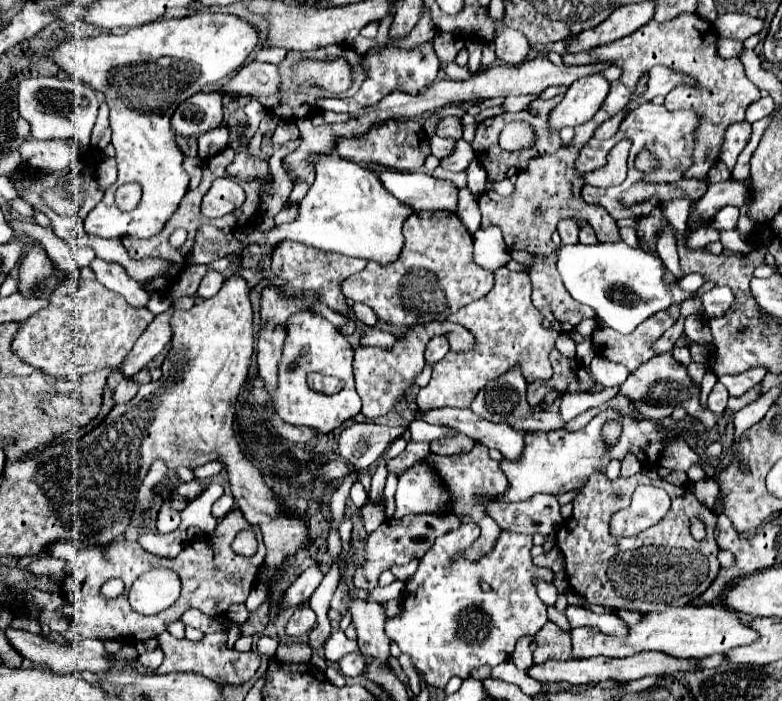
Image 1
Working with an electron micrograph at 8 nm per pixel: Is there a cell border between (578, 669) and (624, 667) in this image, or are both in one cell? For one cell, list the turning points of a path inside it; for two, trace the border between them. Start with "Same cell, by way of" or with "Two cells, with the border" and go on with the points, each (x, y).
Same cell, by way of (601, 668)

